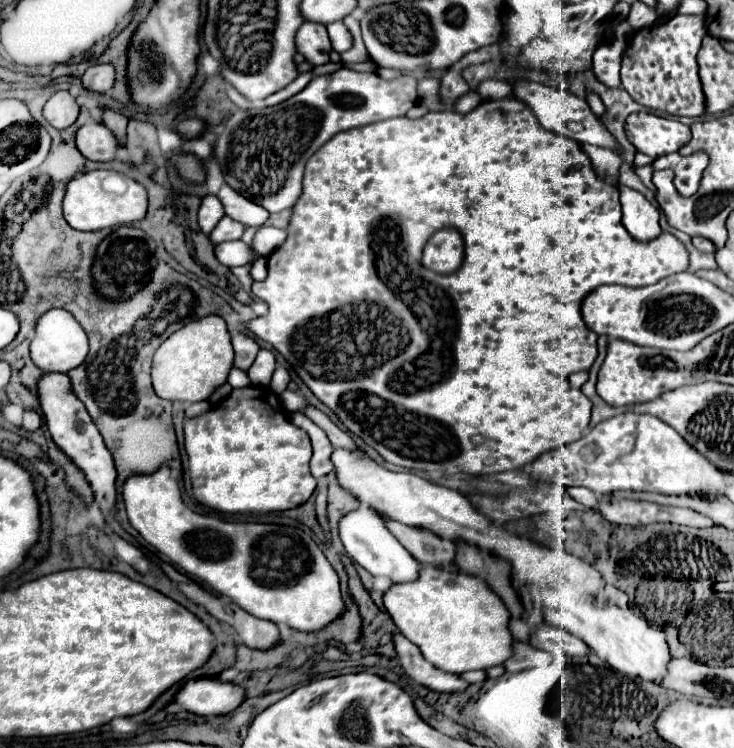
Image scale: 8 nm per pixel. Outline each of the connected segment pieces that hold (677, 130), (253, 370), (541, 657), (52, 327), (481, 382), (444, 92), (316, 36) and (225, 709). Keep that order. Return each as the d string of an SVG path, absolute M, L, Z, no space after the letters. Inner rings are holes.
M651 112L631 114L626 120L625 131L635 148L651 158L677 152L677 148L687 144L691 138L687 124L655 116Z
M261 350L253 362L253 366L247 370L251 384L267 388L271 382L271 376L275 372L275 356L271 350Z
M517 642L515 644L515 654L503 664L507 672L521 672L527 668L533 668L537 664L549 664L551 662L551 654L533 648L531 644L525 642Z
M49 310L45 312L35 328L35 338L31 340L31 360L43 372L69 372L77 368L89 352L87 334L75 316L67 310Z
M507 96L501 100L485 100L469 114L427 112L417 120L403 116L375 122L371 126L339 132L323 144L305 166L303 192L293 206L287 240L267 258L269 276L263 282L253 282L253 294L269 304L269 314L265 318L251 320L249 330L261 340L273 344L273 348L283 354L311 392L325 406L329 406L355 436L375 448L383 460L409 470L439 470L445 474L463 472L473 476L495 474L525 466L549 450L579 440L581 432L589 424L591 402L581 390L569 388L567 380L573 372L589 370L597 356L597 334L591 332L581 320L581 300L601 284L621 284L633 288L649 286L665 276L687 270L687 264L687 250L671 234L663 232L651 242L633 240L621 224L619 190L603 182L591 170L591 160L583 152L581 144L545 130L525 102L515 96ZM441 228L455 228L465 242L463 266L453 274L437 274L421 264L423 246L429 236ZM383 306L391 314L383 314ZM473 434L485 434L487 444L475 446L469 440Z
M449 68L445 72L445 76L441 78L441 96L447 100L447 102L453 102L455 98L463 96L465 92L469 92L469 86L467 82L463 80L461 72L455 70L455 68Z
M303 22L297 32L295 44L297 44L297 52L301 52L315 66L329 62L331 42L327 36L327 28L323 24Z
M199 678L189 680L177 694L175 704L181 704L185 710L201 714L201 716L227 716L235 712L245 702L245 688L231 682L219 682L219 678Z

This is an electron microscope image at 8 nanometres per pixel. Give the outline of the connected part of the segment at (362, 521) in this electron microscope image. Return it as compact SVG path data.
M359 506L357 510L345 514L339 522L339 536L341 536L341 542L347 550L347 554L357 564L361 564L369 574L385 576L393 584L417 580L421 564L395 540L395 536L391 536L387 532L387 528L383 528L383 520L379 518L379 514L375 510L371 510L367 506Z

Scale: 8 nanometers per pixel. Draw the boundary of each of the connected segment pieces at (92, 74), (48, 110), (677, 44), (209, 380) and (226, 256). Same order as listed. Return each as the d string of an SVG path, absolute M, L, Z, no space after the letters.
M95 64L95 66L87 68L87 72L83 74L81 80L87 90L105 94L115 84L115 68L113 68L113 64Z
M59 90L47 100L47 104L43 108L43 116L47 118L47 122L51 126L63 130L77 120L79 104L75 102L75 98L67 90Z
M677 14L667 22L653 25L648 33L649 40L632 40L626 49L621 62L623 88L627 88L633 100L641 106L663 110L675 116L695 118L705 114L695 60L705 34L705 16L686 18L686 15Z
M209 314L199 320L191 320L177 332L173 332L153 356L153 388L159 398L181 400L181 402L201 402L227 380L233 366L233 346L227 324L221 316Z
M233 240L233 242L223 242L215 246L215 256L219 258L221 264L233 268L233 266L243 266L253 262L251 258L251 248L247 244L243 244L241 240Z

